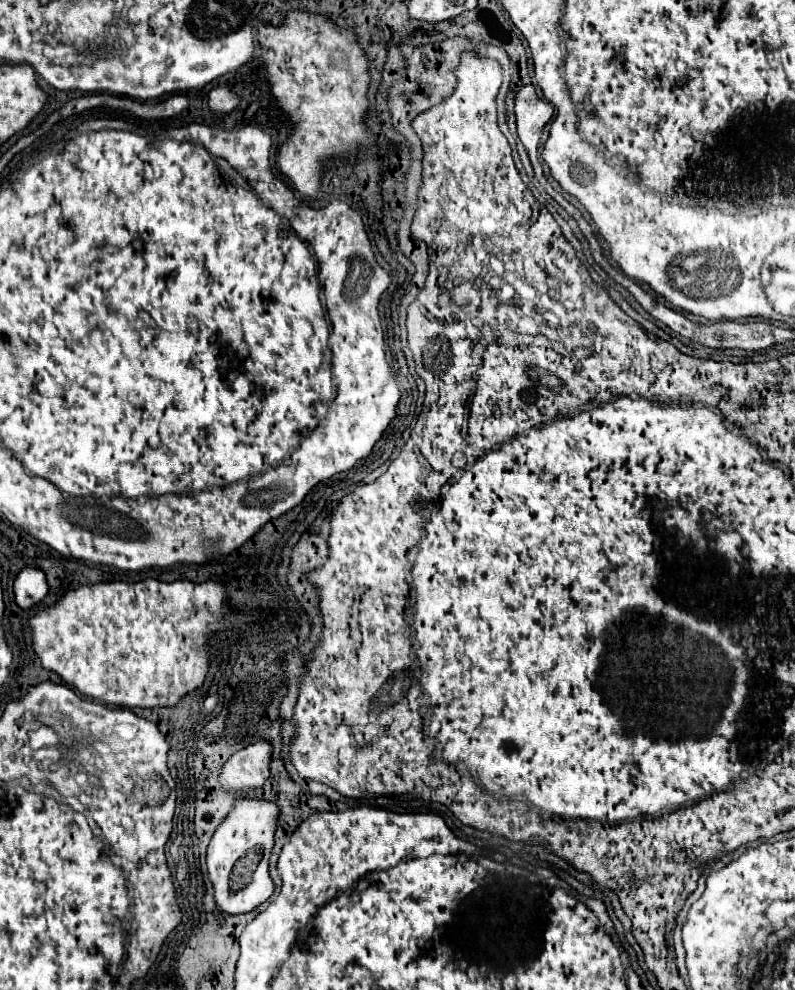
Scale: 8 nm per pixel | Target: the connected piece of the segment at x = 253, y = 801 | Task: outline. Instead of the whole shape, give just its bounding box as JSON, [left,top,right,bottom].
[207,798,277,914]

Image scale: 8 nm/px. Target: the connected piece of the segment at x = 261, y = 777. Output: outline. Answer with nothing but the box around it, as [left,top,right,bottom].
[221,740,271,788]

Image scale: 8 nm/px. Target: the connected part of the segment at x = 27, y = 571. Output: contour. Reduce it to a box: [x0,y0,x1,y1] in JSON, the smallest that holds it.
[13,566,49,608]

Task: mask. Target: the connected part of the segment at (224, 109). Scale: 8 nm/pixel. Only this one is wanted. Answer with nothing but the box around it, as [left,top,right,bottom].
[209,86,239,114]

